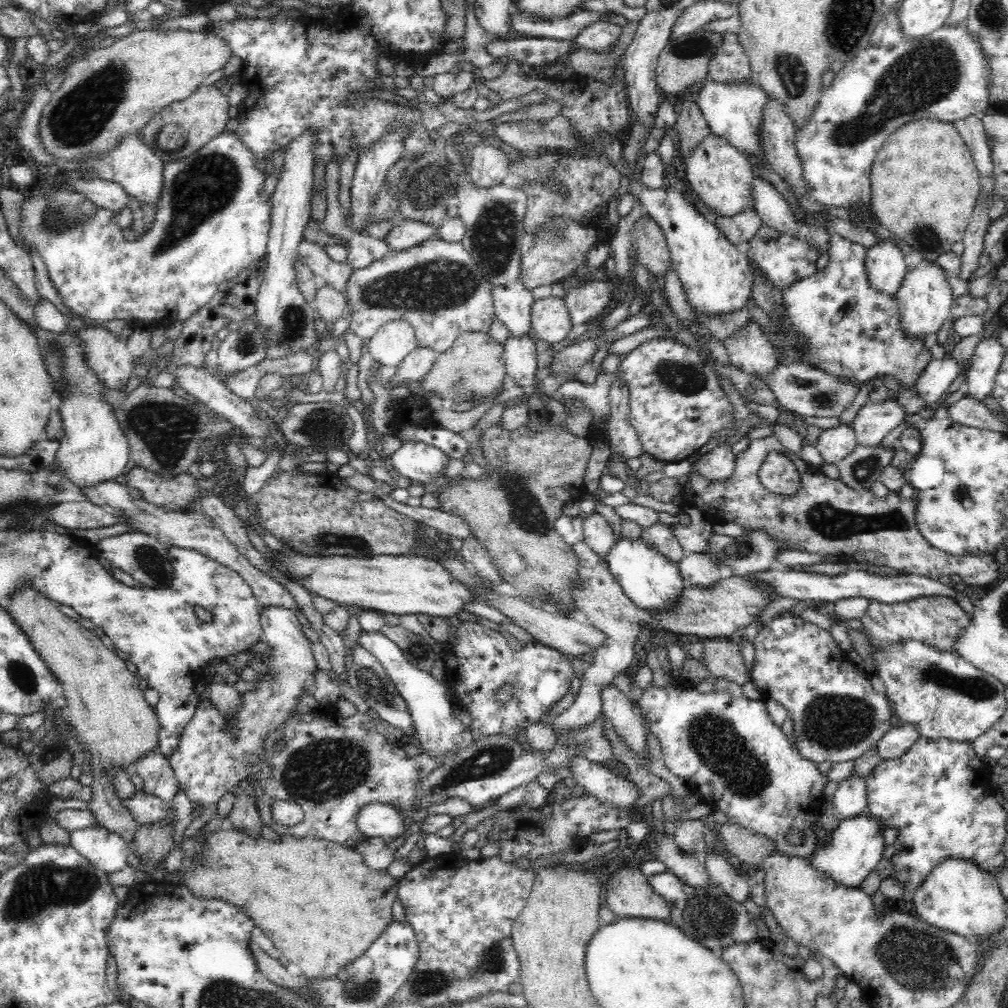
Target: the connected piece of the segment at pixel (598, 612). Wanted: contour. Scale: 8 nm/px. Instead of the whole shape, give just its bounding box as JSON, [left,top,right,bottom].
[554,516,646,735]

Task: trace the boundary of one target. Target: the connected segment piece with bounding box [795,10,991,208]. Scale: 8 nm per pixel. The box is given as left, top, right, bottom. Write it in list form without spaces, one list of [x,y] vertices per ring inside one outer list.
[[[888,10],[875,26],[870,46],[844,64],[834,84],[822,90],[810,122],[795,132],[795,150],[801,160],[802,175],[810,186],[810,196],[822,206],[848,208],[856,202],[869,204],[872,200],[870,168],[888,134],[919,119],[954,124],[966,116],[980,115],[989,108],[990,76],[982,45],[966,31],[965,20],[955,27],[942,25],[921,39],[908,40],[902,35],[896,12]]]

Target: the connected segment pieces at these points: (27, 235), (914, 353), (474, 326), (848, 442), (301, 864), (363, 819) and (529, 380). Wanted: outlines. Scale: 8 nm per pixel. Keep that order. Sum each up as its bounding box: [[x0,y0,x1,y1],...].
[[19,133,271,329],[783,230,932,389],[346,229,497,355],[816,425,857,464],[180,830,398,980],[358,802,413,839],[503,335,536,391]]

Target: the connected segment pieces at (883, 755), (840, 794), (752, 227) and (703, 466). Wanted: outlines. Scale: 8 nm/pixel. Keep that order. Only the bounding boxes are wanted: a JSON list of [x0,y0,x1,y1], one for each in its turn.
[[874,721,918,760],[832,777,867,820],[714,211,763,246],[693,442,736,481]]

